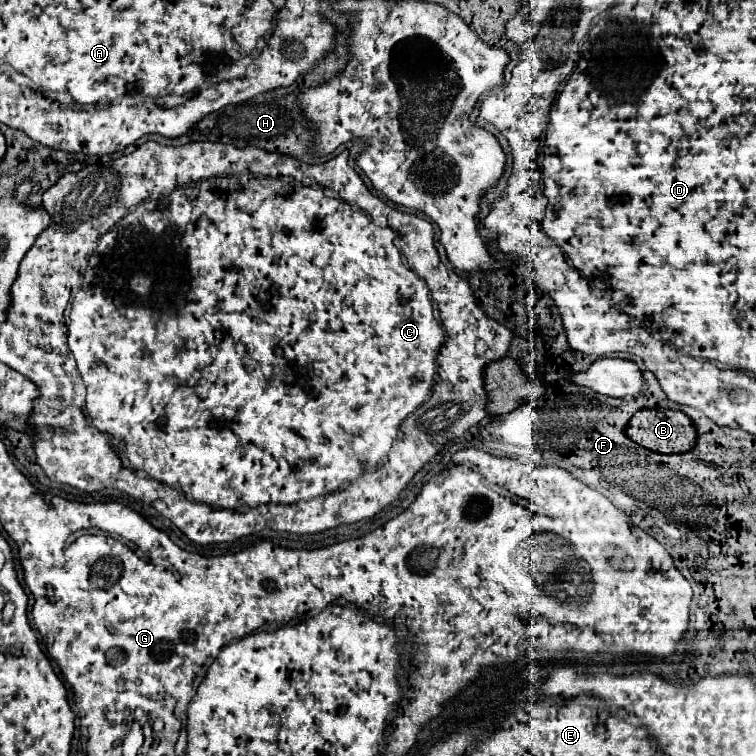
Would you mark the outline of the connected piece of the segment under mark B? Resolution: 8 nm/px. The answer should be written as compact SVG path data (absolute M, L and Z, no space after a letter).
M654 408L636 412L626 426L626 436L652 452L676 454L694 448L696 428L684 412Z

